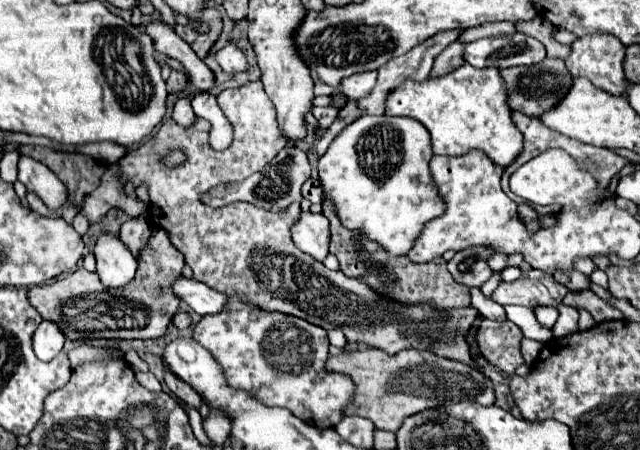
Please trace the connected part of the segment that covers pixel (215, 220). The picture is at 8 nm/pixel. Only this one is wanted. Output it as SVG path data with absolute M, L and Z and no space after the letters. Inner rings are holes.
M260 81L222 91L218 95L218 105L234 131L228 149L214 151L210 147L208 121L198 117L194 127L182 129L174 119L168 119L156 137L130 151L118 163L124 179L130 179L134 185L148 185L148 217L152 225L168 233L170 243L186 257L186 263L194 271L194 279L220 293L250 301L264 311L280 311L284 315L308 319L308 323L316 323L326 331L340 327L348 343L374 347L388 355L404 349L426 349L480 369L464 339L478 317L472 305L454 311L436 311L436 307L428 307L428 303L404 307L402 303L378 295L360 279L326 269L320 261L302 253L290 239L290 227L298 219L300 207L274 215L242 201L222 209L212 209L198 201L200 193L206 193L219 181L242 181L262 171L288 143L288 137L276 123L276 109ZM168 149L182 149L188 157L186 163L174 169L164 167L160 159Z

